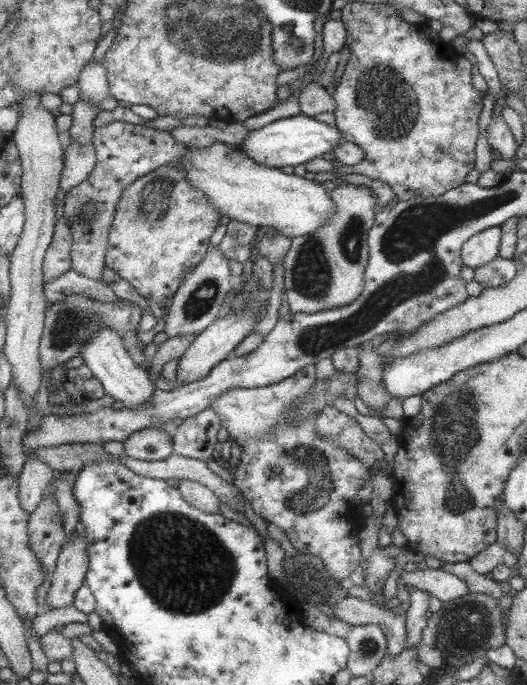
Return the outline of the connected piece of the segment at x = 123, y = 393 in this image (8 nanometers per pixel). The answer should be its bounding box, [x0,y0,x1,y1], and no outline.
[80,327,155,408]

